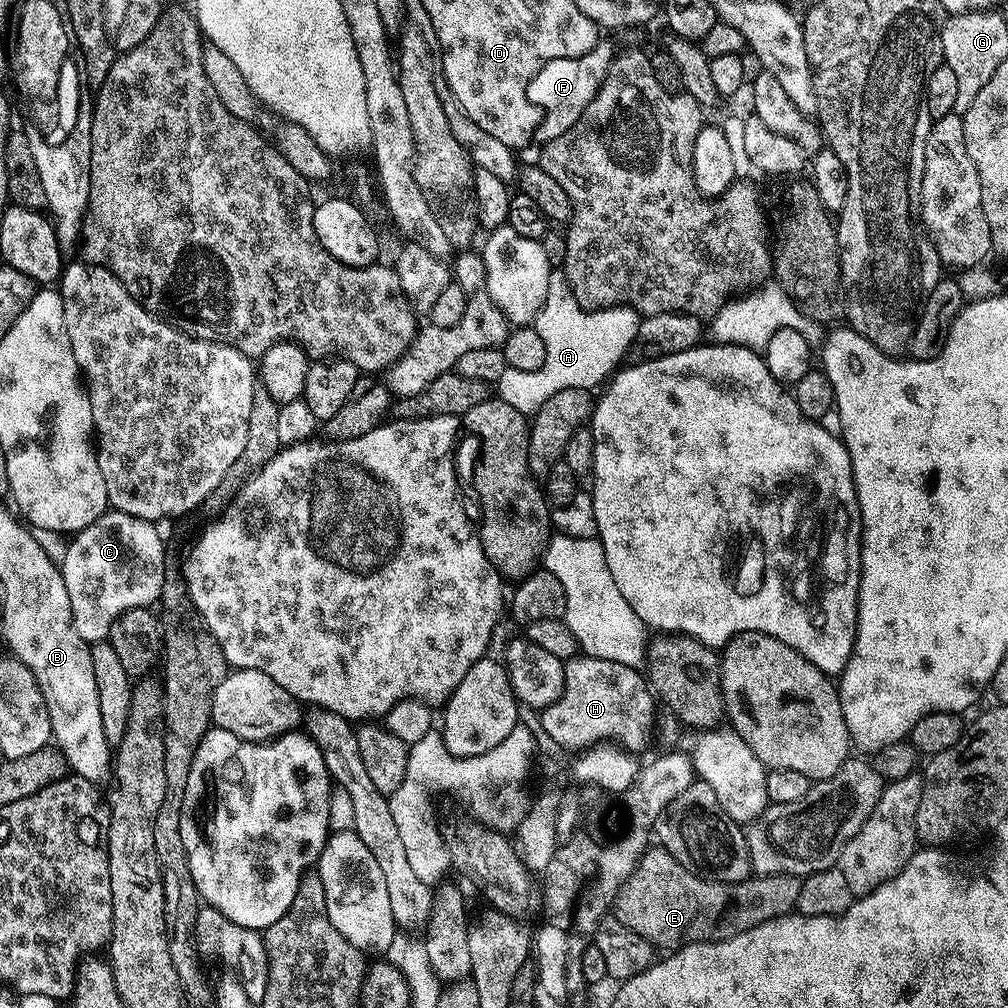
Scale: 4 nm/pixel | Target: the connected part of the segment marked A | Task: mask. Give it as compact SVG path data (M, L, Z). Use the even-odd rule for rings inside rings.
M553 271L546 290L546 302L534 321L538 334L542 334L542 342L546 342L546 366L533 372L507 368L502 378L495 382L495 395L510 402L514 410L531 417L542 402L558 394L558 390L599 389L621 367L620 359L631 350L632 344L634 348L641 319L639 312L627 306L595 310L582 307L574 298L563 271Z

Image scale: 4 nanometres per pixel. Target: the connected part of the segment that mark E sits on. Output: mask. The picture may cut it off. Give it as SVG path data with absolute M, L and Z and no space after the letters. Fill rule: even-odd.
M652 846L636 861L636 868L624 881L614 901L614 915L634 934L642 934L646 942L657 949L675 950L686 944L707 944L710 940L729 940L746 930L754 930L754 926L762 926L762 922L770 922L779 916L787 916L798 902L798 890L801 877L798 876L758 876L753 875L737 884L719 884L698 876L659 846Z

